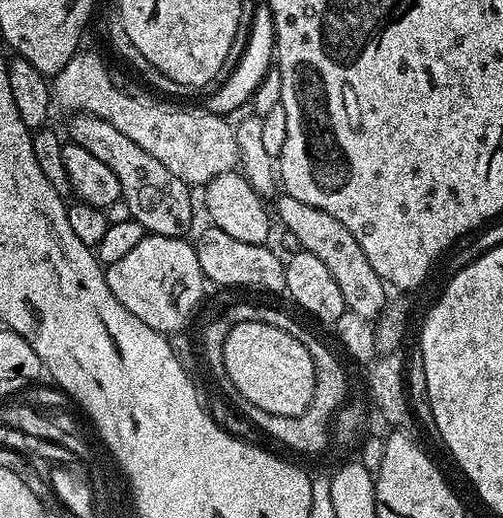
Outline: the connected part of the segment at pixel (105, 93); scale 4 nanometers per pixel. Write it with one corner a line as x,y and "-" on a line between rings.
76,53
69,64
54,75
53,98
61,109
107,120
192,188
206,187
217,176
239,166
235,128
224,115
214,114
202,105
178,106
179,102
175,100
142,102
115,87
106,64
97,55
83,53

